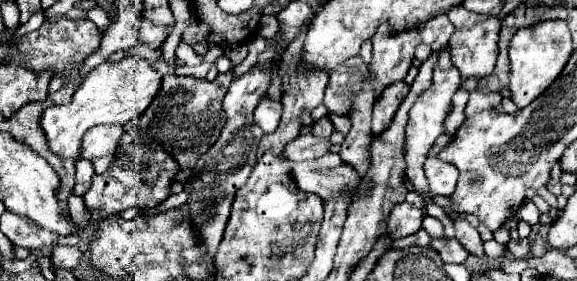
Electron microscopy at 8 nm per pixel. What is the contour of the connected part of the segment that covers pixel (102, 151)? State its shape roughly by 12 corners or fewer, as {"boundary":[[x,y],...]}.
{"boundary":[[97,125],[85,133],[81,155],[95,173],[115,163],[121,125]]}

